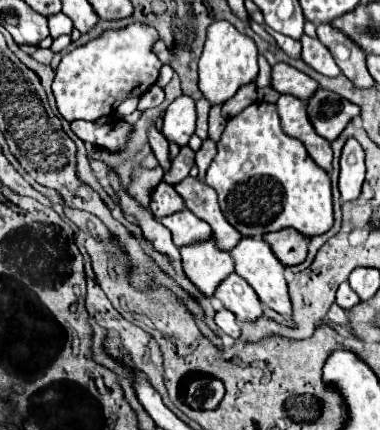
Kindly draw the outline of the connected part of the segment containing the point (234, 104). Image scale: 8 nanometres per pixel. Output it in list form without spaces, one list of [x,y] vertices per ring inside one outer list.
[[[250,83],[248,87],[242,87],[228,103],[222,105],[222,115],[224,115],[226,119],[230,119],[230,117],[238,115],[242,109],[246,109],[246,107],[248,107],[250,103],[254,103],[254,101],[256,101],[256,85]]]

